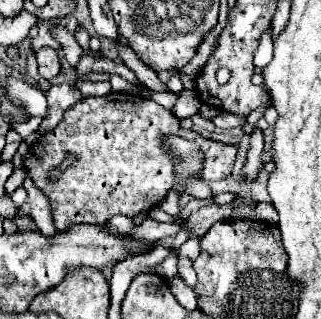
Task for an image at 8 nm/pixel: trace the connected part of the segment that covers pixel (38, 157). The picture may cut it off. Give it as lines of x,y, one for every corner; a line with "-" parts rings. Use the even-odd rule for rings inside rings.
114,91
104,97
86,97
70,107
60,125
30,147
24,165
34,185
50,199
52,219
58,231
80,223
104,225
114,215
136,217
140,211
156,207
166,199
172,185
176,185
176,177
172,177
172,153
164,149
164,137
168,133
196,143
204,153
200,177
212,181
230,175
238,145
226,145
190,129
180,129
178,119
158,103
-
70,155
76,155
76,165
70,165
58,181
50,183
48,173
52,171
52,161
64,161

